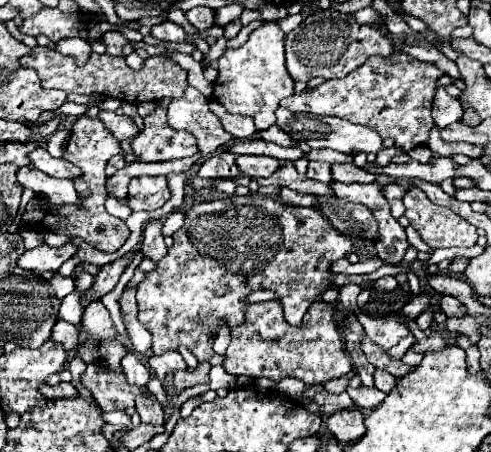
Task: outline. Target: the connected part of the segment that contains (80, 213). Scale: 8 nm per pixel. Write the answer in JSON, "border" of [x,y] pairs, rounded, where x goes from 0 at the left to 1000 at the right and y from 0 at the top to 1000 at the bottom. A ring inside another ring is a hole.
{"border":[[[165,257],[161,261],[165,270],[153,270],[136,314],[136,332],[132,332],[132,354],[157,363],[173,385],[165,394],[153,394],[153,416],[161,425],[161,438],[169,442],[169,456],[157,460],[157,456],[128,456],[116,465],[116,456],[104,456],[92,438],[84,434],[71,434],[55,465],[47,469],[47,491],[39,500],[39,509],[55,504],[55,500],[84,500],[88,509],[104,509],[112,518],[136,518],[145,531],[153,522],[169,527],[185,549],[193,553],[206,553],[206,558],[234,558],[242,553],[255,531],[263,527],[263,504],[255,500],[251,487],[218,473],[214,465],[214,438],[218,438],[218,420],[214,420],[214,367],[222,358],[222,350],[230,350],[234,341],[251,341],[246,332],[246,319],[242,310],[230,305],[226,292],[218,292],[218,283],[206,274],[202,261],[181,261],[181,257]],[[185,265],[185,270],[177,270]],[[157,296],[173,296],[173,319],[169,319],[169,301],[157,301]],[[165,305],[165,310],[161,310]]]}

